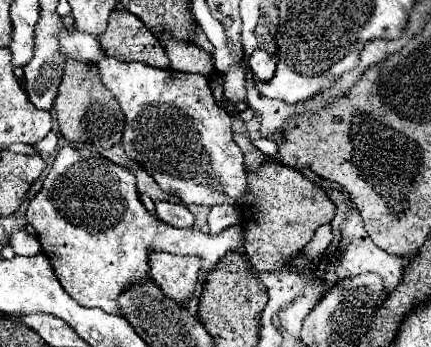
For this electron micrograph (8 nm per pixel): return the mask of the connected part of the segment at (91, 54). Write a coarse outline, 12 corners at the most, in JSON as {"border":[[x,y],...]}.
{"border":[[79,29],[58,33],[59,51],[93,63],[103,57],[99,41]]}

